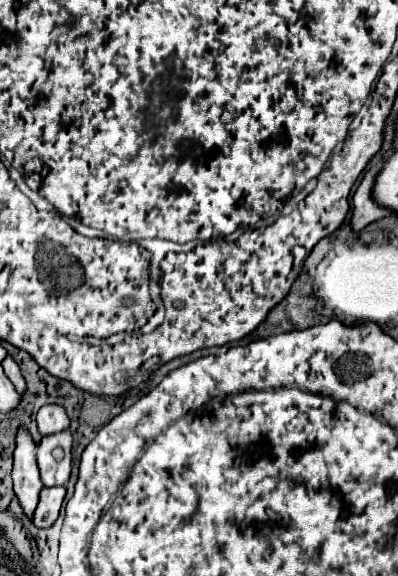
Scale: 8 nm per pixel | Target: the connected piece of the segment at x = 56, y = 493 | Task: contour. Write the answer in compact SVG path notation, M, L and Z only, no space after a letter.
M44 487L40 493L40 503L36 507L36 515L34 515L34 525L40 529L48 529L54 525L54 521L58 519L62 501L64 501L66 489L64 487Z

